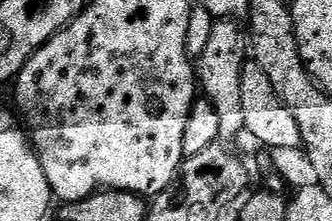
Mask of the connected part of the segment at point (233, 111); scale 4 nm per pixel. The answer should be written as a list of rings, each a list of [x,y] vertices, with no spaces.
[[[234,19],[216,20],[209,33],[205,50],[197,57],[197,88],[217,110],[221,122],[220,137],[235,136],[244,131],[245,113],[241,110],[241,70],[249,60],[249,44],[245,32],[238,28]]]

